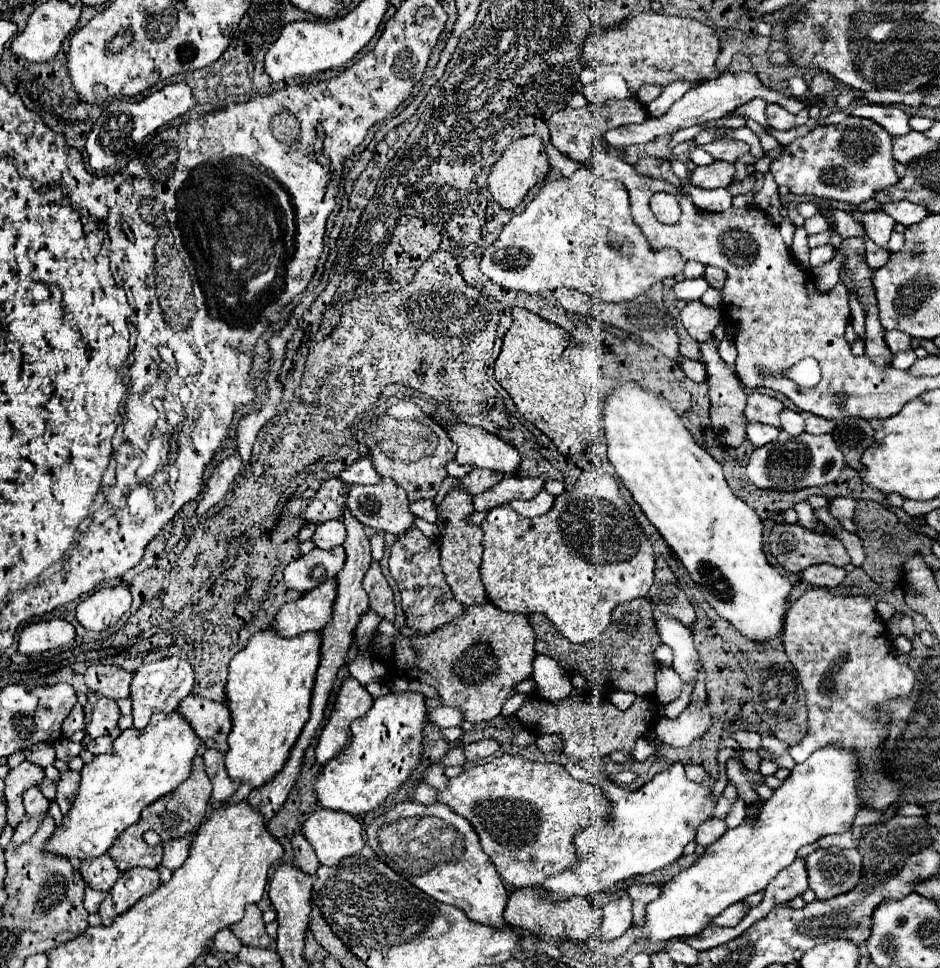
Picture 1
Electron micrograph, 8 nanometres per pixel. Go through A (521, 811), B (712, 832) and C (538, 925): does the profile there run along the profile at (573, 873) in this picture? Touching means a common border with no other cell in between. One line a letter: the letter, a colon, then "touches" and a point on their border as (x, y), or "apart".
A: touches (572, 841)
B: touches (697, 827)
C: touches (559, 900)

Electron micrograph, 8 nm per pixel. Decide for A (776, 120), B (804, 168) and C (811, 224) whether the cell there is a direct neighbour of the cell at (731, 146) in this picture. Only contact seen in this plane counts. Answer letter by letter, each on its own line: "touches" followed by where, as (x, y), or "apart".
A: apart
B: apart
C: apart

